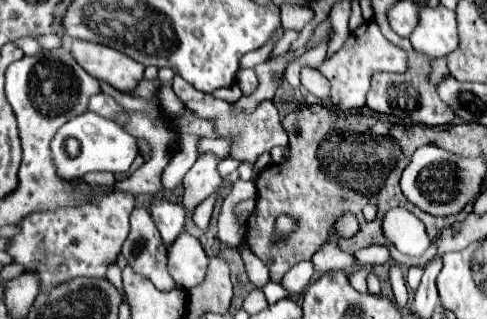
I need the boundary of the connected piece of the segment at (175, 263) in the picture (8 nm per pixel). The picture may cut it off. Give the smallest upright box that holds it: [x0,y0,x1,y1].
[168,231,208,289]

